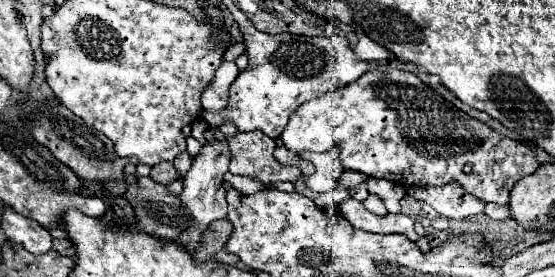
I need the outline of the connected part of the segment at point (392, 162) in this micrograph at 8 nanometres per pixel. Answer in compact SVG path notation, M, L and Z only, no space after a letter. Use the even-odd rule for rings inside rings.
M371 66L369 72L365 72L365 76L359 76L357 82L301 104L301 108L297 108L297 112L293 112L293 116L289 118L281 140L293 154L301 154L303 150L327 152L337 144L343 170L355 170L371 178L385 178L405 188L443 186L449 182L459 182L469 194L477 196L479 200L503 206L509 202L509 190L513 188L513 184L525 174L533 174L539 166L535 150L529 144L495 132L487 124L455 108L441 94L423 84L415 74L389 66ZM465 164L473 166L469 174L463 172Z

